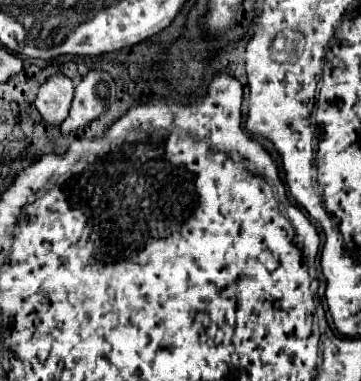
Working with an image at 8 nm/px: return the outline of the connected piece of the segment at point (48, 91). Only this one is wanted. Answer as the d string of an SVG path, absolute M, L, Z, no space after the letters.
M64 75L50 77L36 95L36 109L50 125L60 125L68 117L74 97L74 83Z

